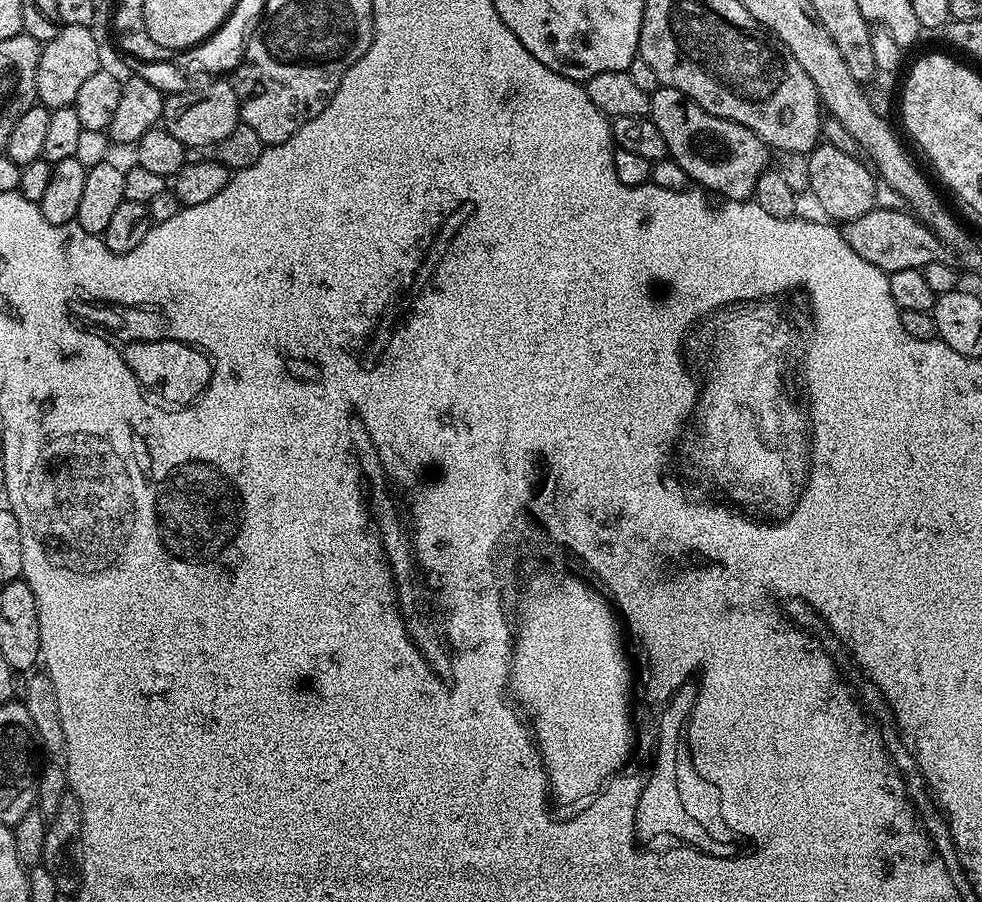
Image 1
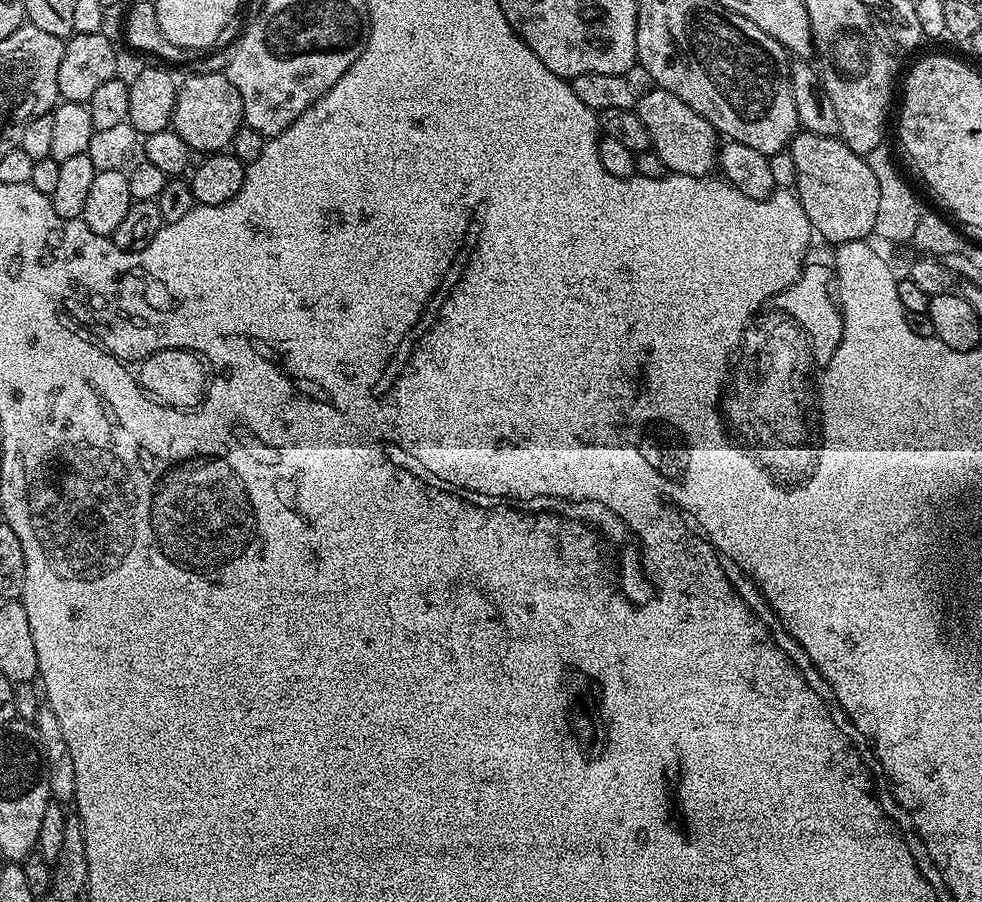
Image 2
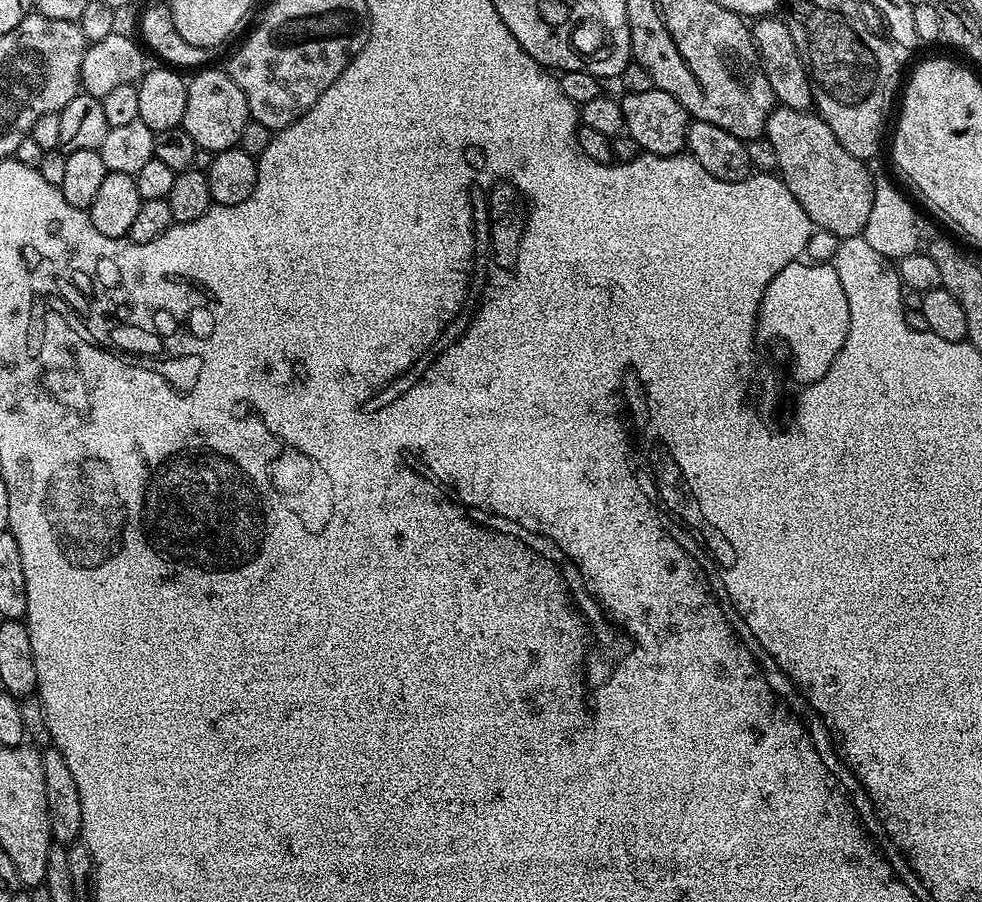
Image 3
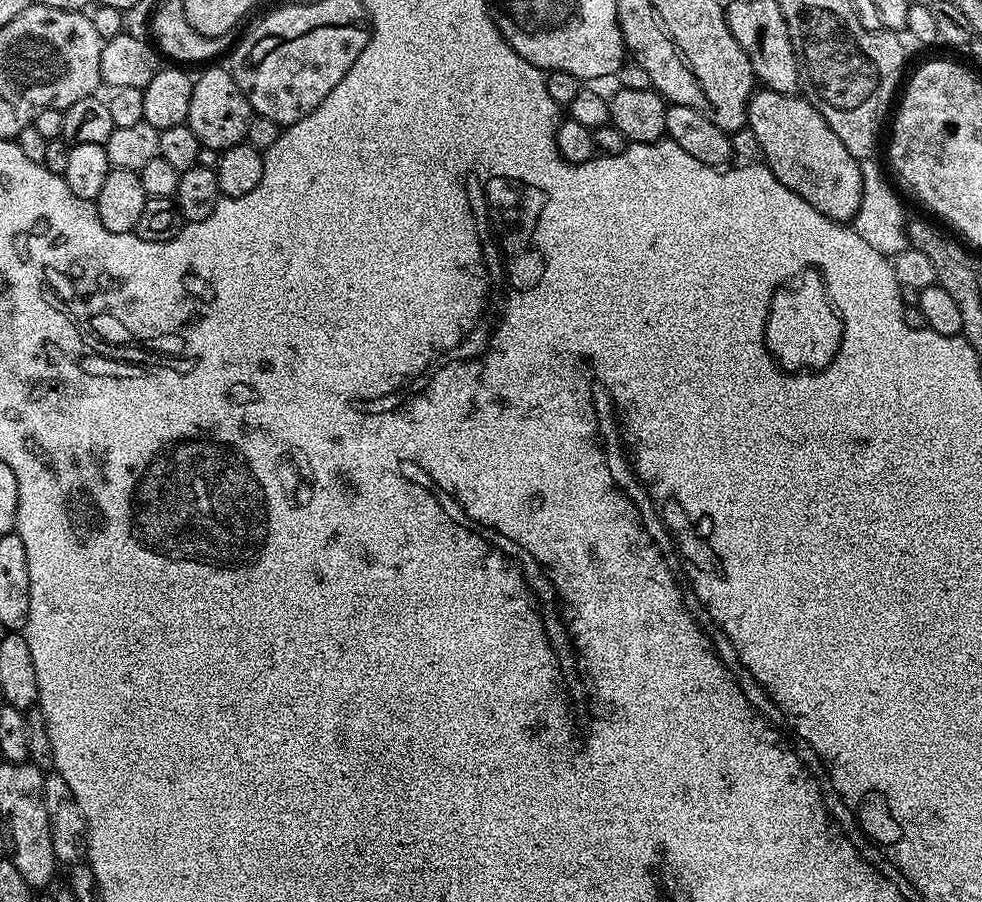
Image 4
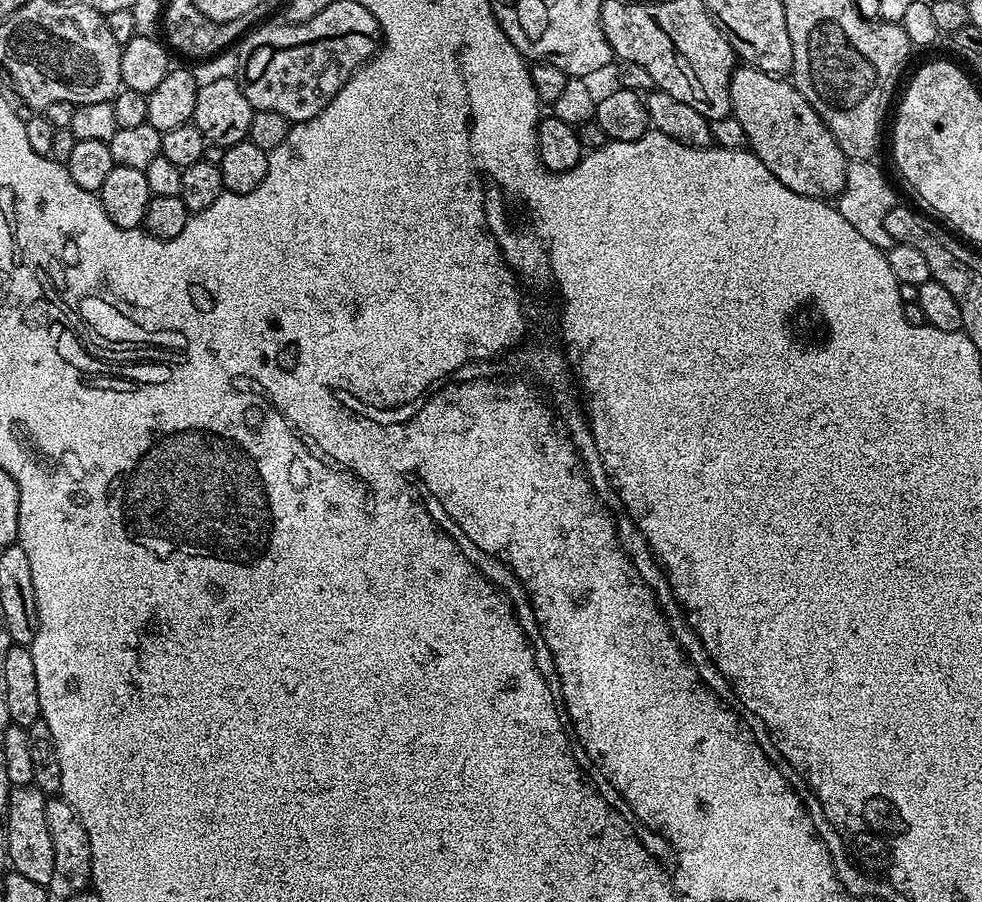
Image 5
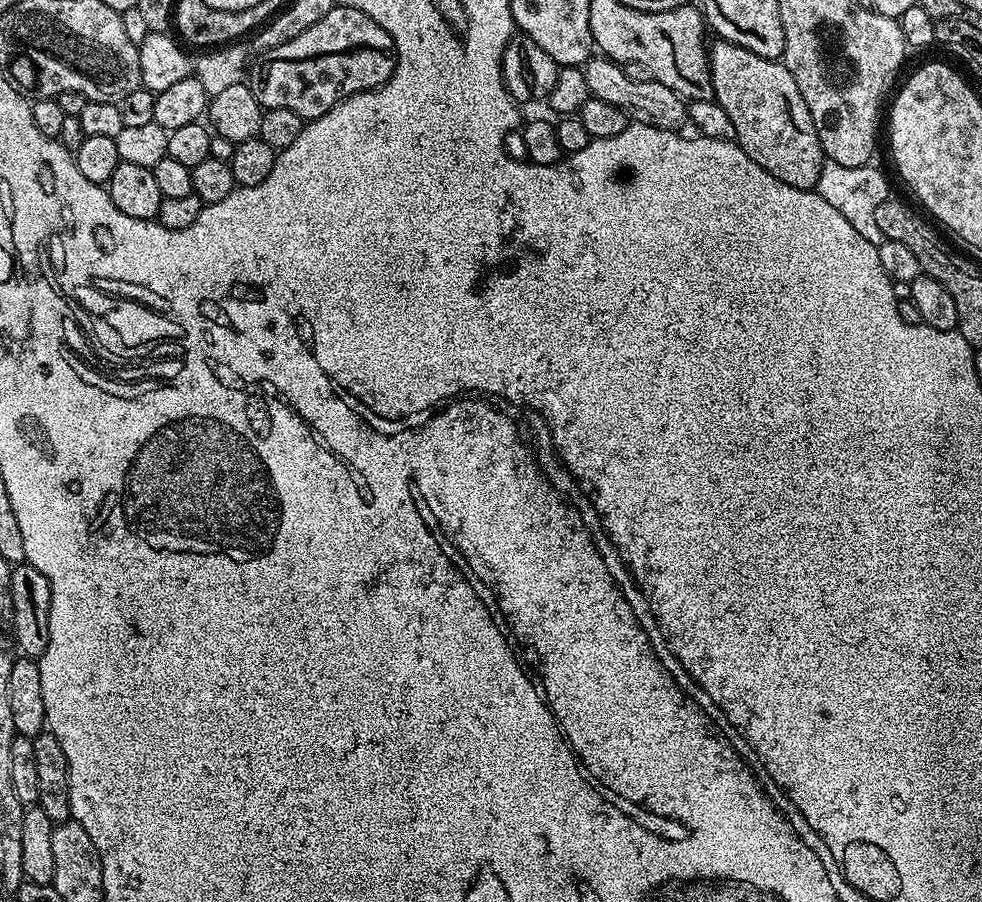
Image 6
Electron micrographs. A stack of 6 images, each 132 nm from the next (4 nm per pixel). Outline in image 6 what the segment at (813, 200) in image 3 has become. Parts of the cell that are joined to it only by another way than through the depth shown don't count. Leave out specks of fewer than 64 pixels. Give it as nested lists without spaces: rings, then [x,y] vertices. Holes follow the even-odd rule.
[[[717,39],[708,49],[708,65],[712,71],[712,95],[726,110],[730,122],[734,122],[735,143],[740,145],[747,156],[754,158],[762,170],[774,174],[786,186],[815,189],[826,163],[822,146],[818,142],[818,130],[814,126],[814,118],[810,118],[810,110],[806,98],[802,98],[802,90],[798,90],[798,82],[794,82],[794,74],[780,60],[762,58],[742,46],[729,40]]]

